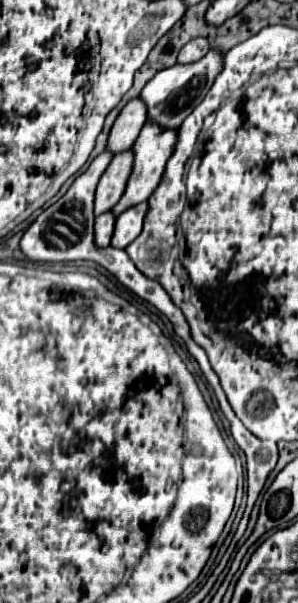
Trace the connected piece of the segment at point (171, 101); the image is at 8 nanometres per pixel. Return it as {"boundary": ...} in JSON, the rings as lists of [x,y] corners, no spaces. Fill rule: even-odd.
{"boundary":[[[210,49],[200,61],[186,65],[172,65],[168,69],[158,71],[150,83],[142,89],[142,99],[148,105],[148,121],[160,123],[164,129],[178,129],[180,123],[190,115],[190,111],[206,97],[214,79],[224,67],[224,53],[220,49]]]}

